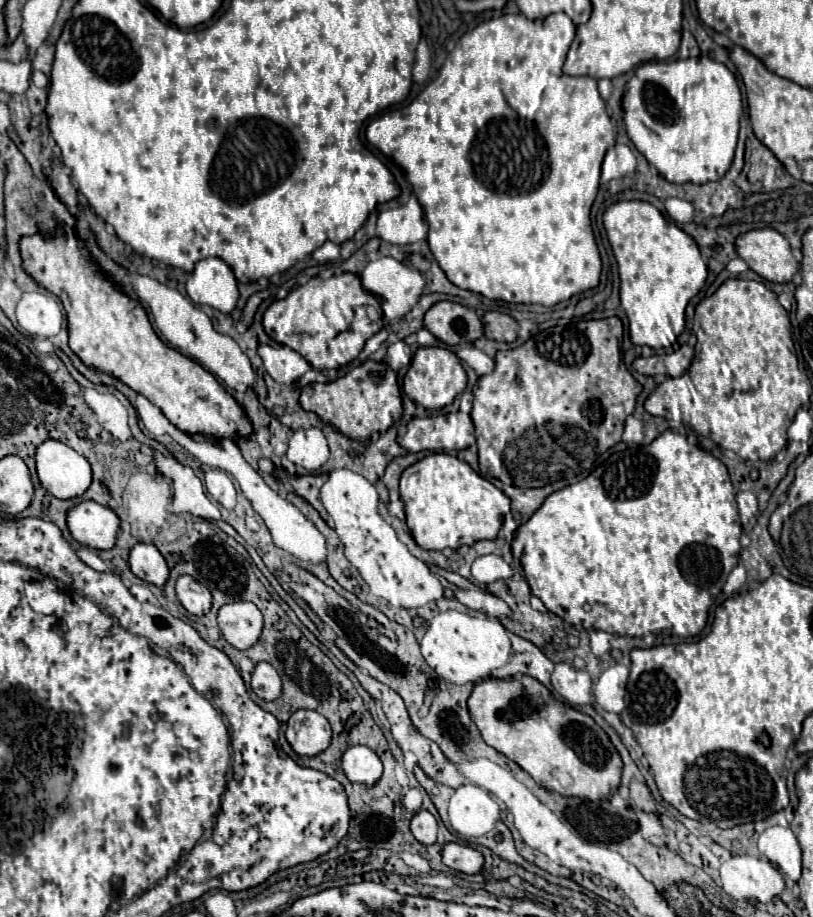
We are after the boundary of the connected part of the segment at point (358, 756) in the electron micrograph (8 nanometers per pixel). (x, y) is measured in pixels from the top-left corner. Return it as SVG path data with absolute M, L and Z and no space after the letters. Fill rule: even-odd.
M351 746L341 758L341 766L353 784L365 786L373 786L383 772L381 758L367 746Z

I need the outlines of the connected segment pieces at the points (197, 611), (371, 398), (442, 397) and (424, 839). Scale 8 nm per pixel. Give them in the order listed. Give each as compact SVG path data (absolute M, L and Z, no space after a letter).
M191 576L177 578L177 598L183 604L183 608L195 616L207 614L213 602L211 592Z
M375 360L363 362L333 382L305 386L299 402L305 410L315 412L323 422L335 426L341 434L353 440L367 440L373 432L385 432L397 424L403 414L397 374L385 362Z
M439 346L417 348L413 362L411 362L411 368L403 378L405 394L413 402L417 402L429 410L437 410L437 408L451 404L455 400L455 396L465 390L465 386L467 386L467 374L461 366L461 360L451 350L439 348Z
M427 810L417 812L411 820L411 832L421 844L427 844L427 846L435 844L435 840L437 840L437 820L435 820L435 816Z

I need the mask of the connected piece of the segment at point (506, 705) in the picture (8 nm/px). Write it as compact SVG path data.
M487 678L473 686L473 692L467 700L469 714L477 724L483 740L507 756L509 760L517 762L525 772L533 776L533 780L547 790L559 792L563 796L579 796L589 800L601 800L611 794L621 782L621 756L609 742L607 734L595 724L593 718L587 714L571 708L569 704L557 700L541 682L525 680L525 678Z

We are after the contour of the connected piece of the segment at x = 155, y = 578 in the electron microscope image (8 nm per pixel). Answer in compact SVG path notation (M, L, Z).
M137 544L129 554L131 572L155 586L165 586L169 580L169 566L155 544Z

